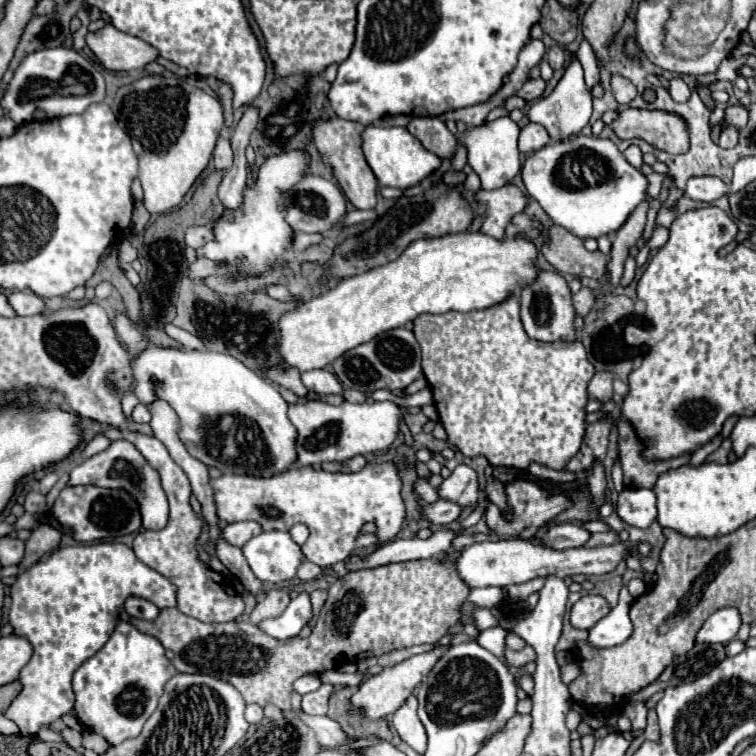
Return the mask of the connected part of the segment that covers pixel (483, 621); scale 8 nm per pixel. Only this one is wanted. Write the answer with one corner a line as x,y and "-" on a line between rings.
474,608
468,616
472,618
472,622
478,628
478,632
482,632
486,628
494,628
496,624
500,624
500,620
494,618
494,614
492,614
490,608

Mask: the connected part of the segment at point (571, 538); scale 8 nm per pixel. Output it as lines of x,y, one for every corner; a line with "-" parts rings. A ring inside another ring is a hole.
562,522
562,524
552,524
546,530
546,536
542,538
542,544
554,550
570,550
570,548
580,548
588,542
590,532
580,528
578,524

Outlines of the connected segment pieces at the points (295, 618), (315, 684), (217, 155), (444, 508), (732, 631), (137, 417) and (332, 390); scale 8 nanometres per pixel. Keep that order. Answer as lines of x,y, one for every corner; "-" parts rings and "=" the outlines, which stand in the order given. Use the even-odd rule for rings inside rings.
300,594
296,596
290,606
284,610
284,614
280,614
278,618
270,618
270,620
262,620
258,624
258,628
272,636
272,638
294,638
300,634
302,626
310,620
312,616
312,606
310,606
310,598
308,594
=
302,676
300,680
296,680
296,684
294,684
294,690
296,692
314,692
314,690
318,690
320,688
320,678
318,676
=
220,134
218,144
216,144
216,150
214,150
214,166
218,170
224,170
224,168
232,168
232,164
234,164
234,156
232,156
230,140
=
438,500
434,504
426,504
422,508
422,520
428,520
432,524
450,524
458,520
462,514
462,508
458,504
448,504
448,500
=
734,606
720,608
700,628
698,642
728,644
730,640
734,640
740,626
742,626
742,616
740,616
738,608
734,608
=
138,404
138,406
134,408
134,412
132,412
132,420
134,420
136,424
150,424
150,420
152,420
150,410
144,408
144,404
=
312,370
302,374
302,382
308,390
314,390
318,394
340,394
342,386
338,378
326,370

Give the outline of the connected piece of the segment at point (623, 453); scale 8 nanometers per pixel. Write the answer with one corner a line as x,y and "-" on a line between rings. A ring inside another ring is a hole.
618,422
618,452
626,488
654,488
660,474
684,466
690,458
690,454
684,454
674,460
646,462
642,458
642,448
632,426
628,422

